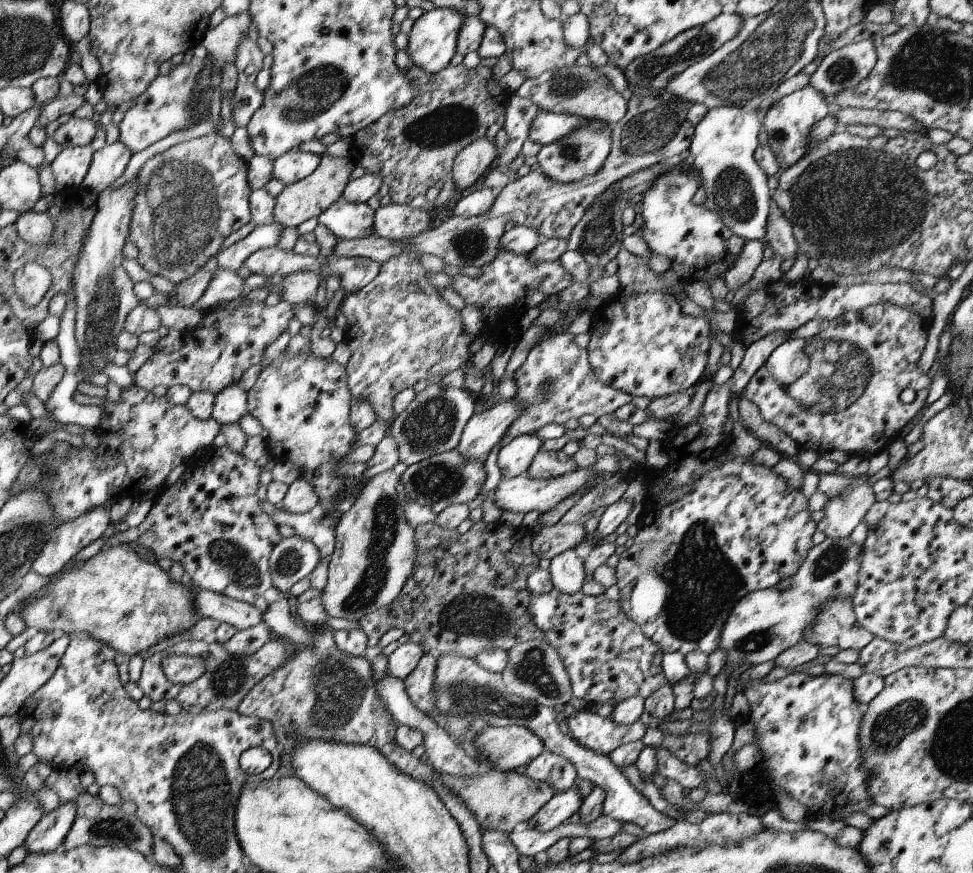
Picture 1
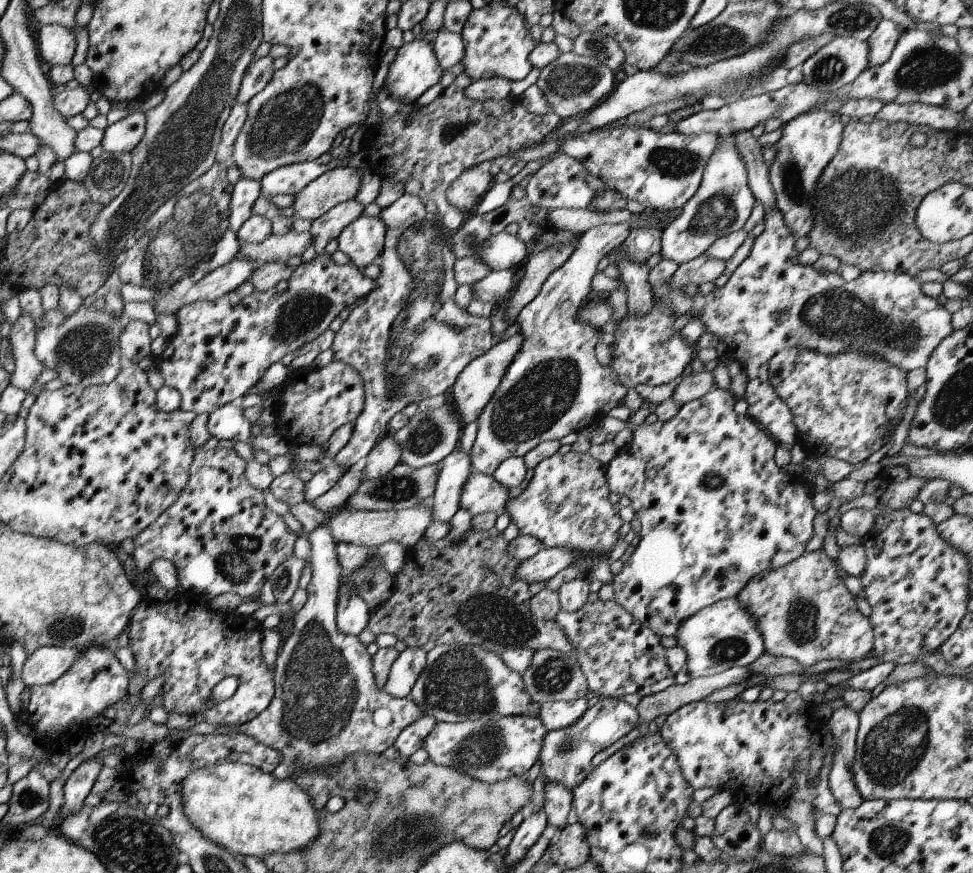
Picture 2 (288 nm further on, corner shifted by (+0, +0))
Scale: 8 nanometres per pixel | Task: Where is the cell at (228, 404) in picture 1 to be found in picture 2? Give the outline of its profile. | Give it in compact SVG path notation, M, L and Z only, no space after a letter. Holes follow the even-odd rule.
M239 402L225 404L209 414L207 418L207 432L211 438L217 440L235 440L235 442L247 442L249 436L249 422L243 418L243 408Z

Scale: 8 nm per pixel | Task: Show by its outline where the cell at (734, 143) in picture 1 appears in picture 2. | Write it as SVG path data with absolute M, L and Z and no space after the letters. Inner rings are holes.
M721 136L721 142L717 144L715 152L709 158L709 164L703 170L701 184L693 198L685 202L679 216L661 232L661 256L667 260L681 264L687 264L689 260L695 260L701 256L717 238L725 238L733 232L739 232L747 218L751 216L755 198L747 184L747 170L745 164L735 148L735 138Z

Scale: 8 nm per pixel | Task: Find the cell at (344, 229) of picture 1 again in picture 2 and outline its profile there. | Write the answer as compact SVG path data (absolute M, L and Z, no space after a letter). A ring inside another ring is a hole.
M359 216L337 238L339 250L349 256L351 264L359 270L375 262L385 246L385 224L381 218Z

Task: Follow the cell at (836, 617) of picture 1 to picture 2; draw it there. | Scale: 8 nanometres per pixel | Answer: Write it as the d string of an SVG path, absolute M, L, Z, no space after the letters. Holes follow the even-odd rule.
M821 548L803 552L779 570L757 574L747 586L743 586L735 598L755 620L765 646L763 654L791 658L807 668L821 660L857 662L863 656L869 656L875 638L871 622L859 614L853 600L855 596L847 592L843 580L835 572L837 564L829 560Z

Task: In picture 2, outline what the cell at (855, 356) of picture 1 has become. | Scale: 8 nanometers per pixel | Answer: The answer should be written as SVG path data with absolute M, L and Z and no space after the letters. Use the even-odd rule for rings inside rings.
M785 348L777 352L767 366L769 384L793 414L793 424L797 428L797 442L801 444L801 450L817 458L825 454L827 458L837 458L847 464L863 464L867 456L877 452L883 444L891 442L893 430L901 422L907 406L907 372L891 366L881 358L863 356L863 352L843 352L829 358L815 350Z

